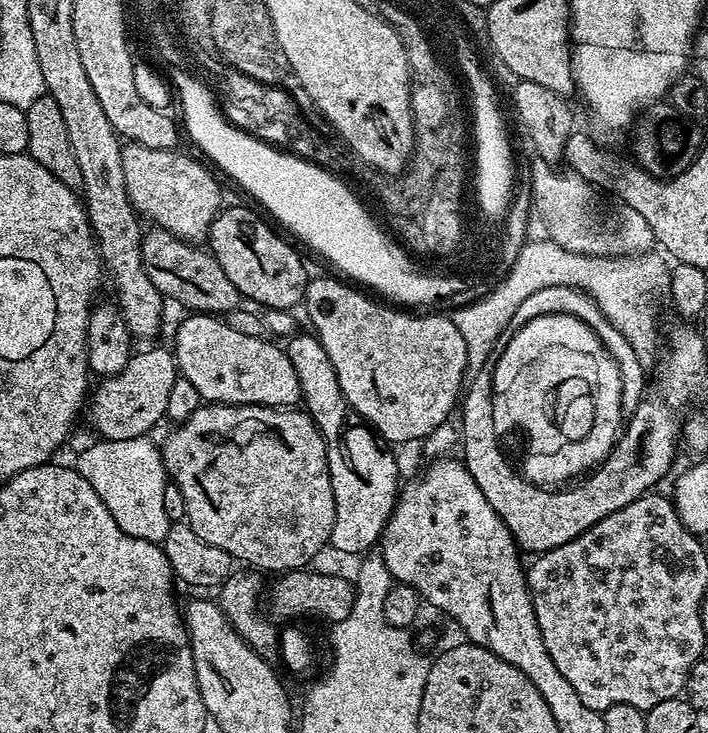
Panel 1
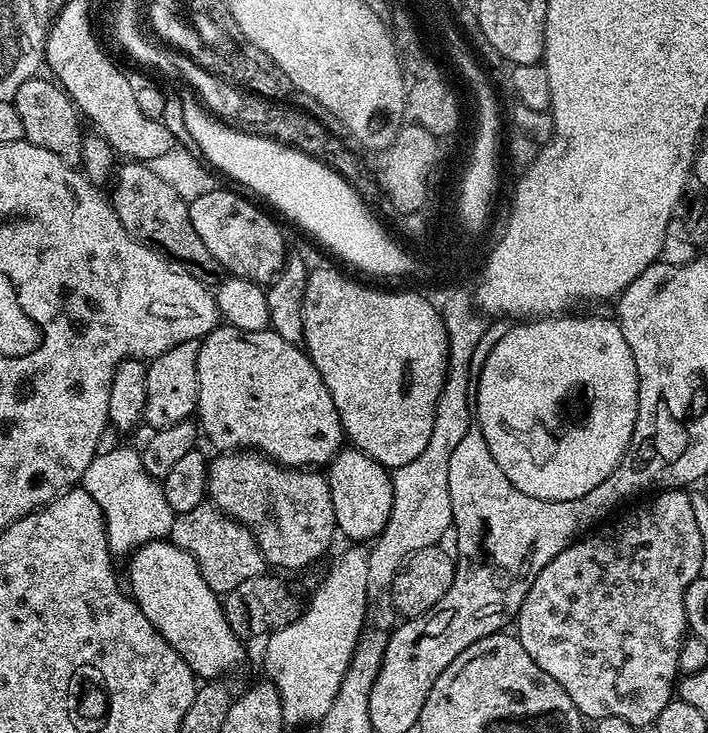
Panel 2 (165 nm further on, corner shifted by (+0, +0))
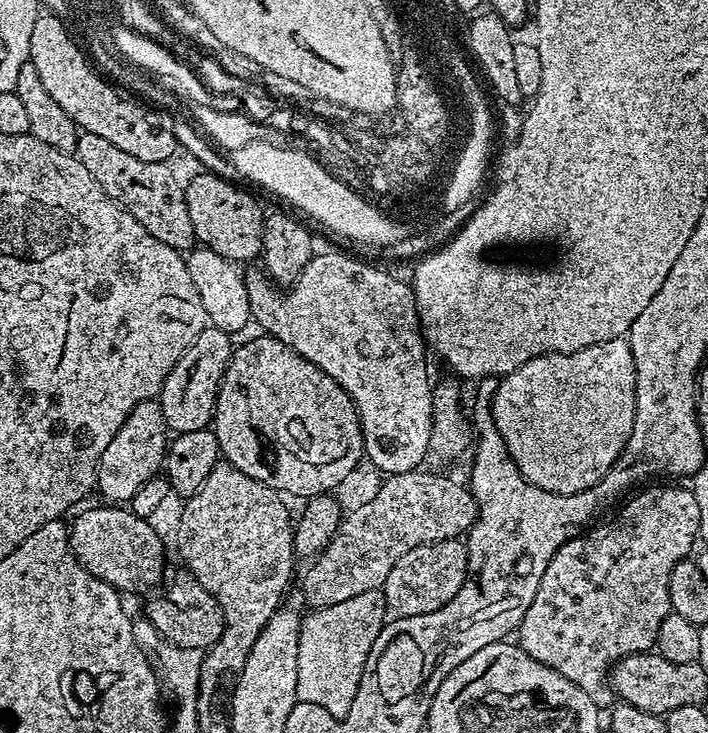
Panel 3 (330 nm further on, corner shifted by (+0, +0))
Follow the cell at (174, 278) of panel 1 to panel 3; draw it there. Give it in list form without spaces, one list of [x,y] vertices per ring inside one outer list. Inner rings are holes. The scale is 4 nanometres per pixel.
[[[81,131],[74,153],[77,160],[94,174],[98,186],[102,186],[104,193],[114,198],[158,242],[166,242],[174,251],[187,254],[197,247],[196,231],[190,223],[190,210],[186,210],[184,184],[168,169],[167,163],[142,162],[142,158],[134,158],[134,154],[126,154],[126,150],[118,150],[114,142],[100,137],[99,134],[90,134]]]

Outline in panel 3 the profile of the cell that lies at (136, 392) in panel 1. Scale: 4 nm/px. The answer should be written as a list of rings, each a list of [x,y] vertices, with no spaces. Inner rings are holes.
[[[206,326],[202,334],[194,338],[186,354],[178,358],[174,370],[166,374],[166,382],[162,386],[158,399],[162,414],[173,433],[202,430],[211,425],[218,390],[226,374],[226,366],[232,357],[233,347],[234,340],[231,335],[218,328]]]

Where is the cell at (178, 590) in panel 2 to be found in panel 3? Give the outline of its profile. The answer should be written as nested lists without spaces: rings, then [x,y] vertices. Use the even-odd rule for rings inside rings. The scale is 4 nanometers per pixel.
[[[128,506],[88,508],[76,521],[71,521],[68,541],[74,558],[94,578],[127,594],[135,588],[159,585],[165,579],[164,540],[156,533],[155,523],[132,512]]]

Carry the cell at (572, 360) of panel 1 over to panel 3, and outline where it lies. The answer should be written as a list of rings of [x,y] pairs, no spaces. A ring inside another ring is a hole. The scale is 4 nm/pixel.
[[[623,336],[610,342],[598,342],[598,346],[586,346],[577,352],[551,352],[538,358],[530,358],[518,370],[500,380],[498,390],[492,399],[492,420],[496,424],[498,434],[502,434],[502,442],[506,442],[506,450],[516,464],[516,468],[534,486],[542,490],[550,490],[554,494],[578,494],[582,490],[590,490],[614,466],[614,462],[622,454],[626,442],[630,438],[630,430],[634,430],[634,410],[636,409],[636,371],[634,370],[634,354],[630,350],[627,339]]]

